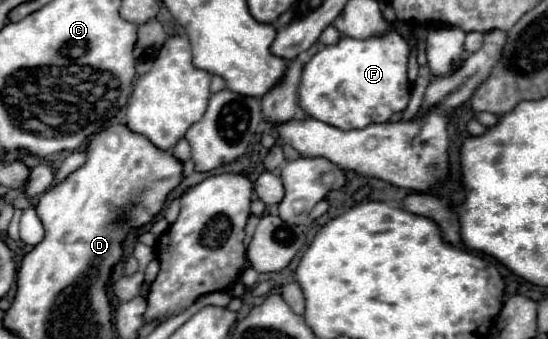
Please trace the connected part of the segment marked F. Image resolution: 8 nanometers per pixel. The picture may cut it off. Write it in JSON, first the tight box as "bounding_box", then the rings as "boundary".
{"bounding_box":[299,33,411,129],"boundary":[[[399,33],[363,41],[341,37],[337,45],[323,47],[303,67],[299,105],[309,117],[337,129],[365,129],[367,125],[387,123],[395,113],[405,111],[411,97],[407,59],[409,45]]]}

